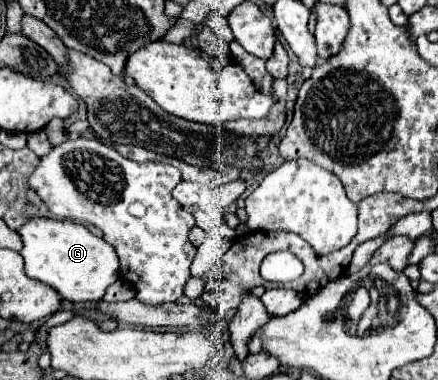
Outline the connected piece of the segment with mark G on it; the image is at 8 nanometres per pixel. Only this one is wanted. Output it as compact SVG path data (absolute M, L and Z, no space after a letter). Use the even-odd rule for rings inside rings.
M27 218L19 228L23 240L21 256L25 260L25 274L31 280L55 288L61 298L69 302L99 302L105 290L119 278L119 258L111 244L95 236L83 224L57 218Z

